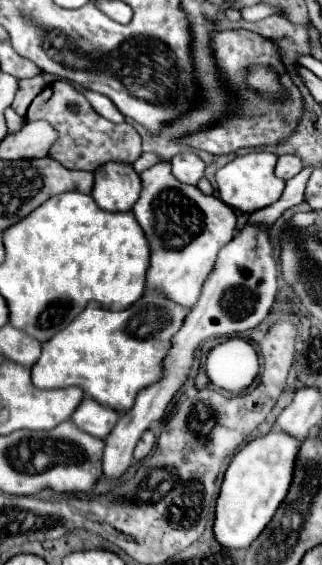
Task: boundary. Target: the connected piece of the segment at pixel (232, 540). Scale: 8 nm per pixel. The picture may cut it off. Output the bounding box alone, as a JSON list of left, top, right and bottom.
[212,429,300,549]

